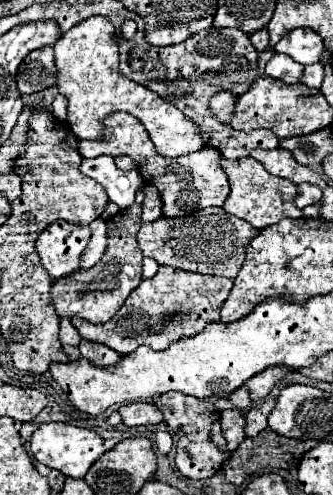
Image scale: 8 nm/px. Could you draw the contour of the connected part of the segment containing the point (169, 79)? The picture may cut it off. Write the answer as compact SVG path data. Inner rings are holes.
M135 20L135 22L137 22L135 38L129 42L125 40L119 42L119 58L121 58L119 70L125 78L157 92L163 100L167 100L169 104L179 108L185 116L195 120L195 124L199 124L205 144L219 150L221 156L225 158L239 160L243 156L249 156L253 148L271 150L279 146L279 138L273 132L233 130L229 124L215 120L213 112L209 110L209 100L217 92L227 90L239 98L251 88L253 80L257 78L257 50L245 32L241 32L239 28L209 28L197 32L195 36L191 36L191 40L185 40L183 44L153 46L147 44L145 34L139 28L143 20ZM211 74L215 74L217 78L213 80Z

